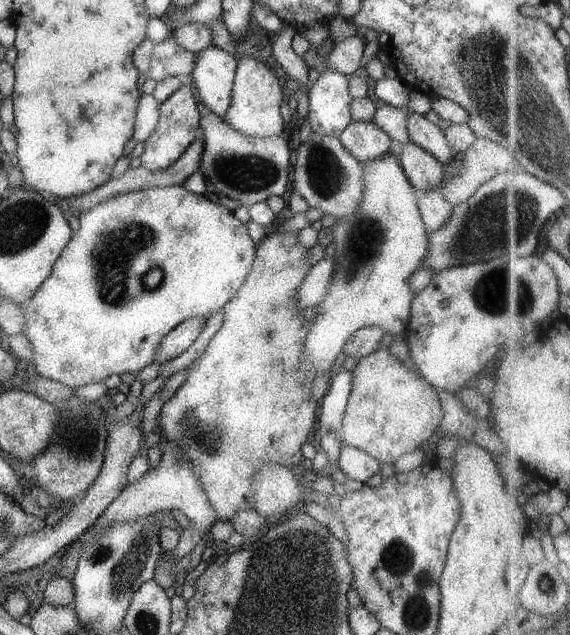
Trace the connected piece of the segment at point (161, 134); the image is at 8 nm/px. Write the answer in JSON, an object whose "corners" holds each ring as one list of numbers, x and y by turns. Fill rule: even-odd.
{"corners":[[191,85,180,86,173,94,160,102,156,129,144,140,143,152,138,156,140,168,154,171,172,165,194,140,202,136,199,117]]}

